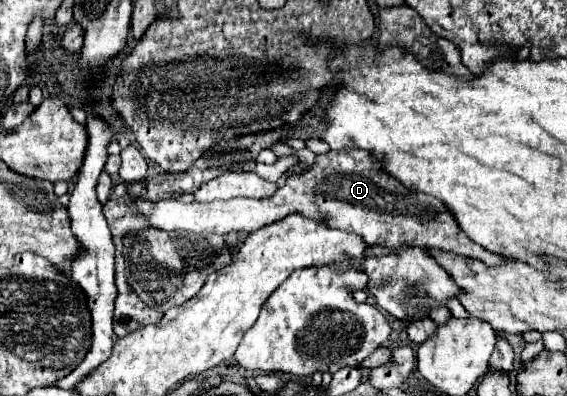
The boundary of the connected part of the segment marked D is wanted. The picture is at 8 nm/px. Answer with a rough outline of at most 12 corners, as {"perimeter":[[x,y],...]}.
{"perimeter":[[363,149],[317,155],[265,199],[135,197],[159,231],[251,233],[291,213],[487,265],[443,203]]}

